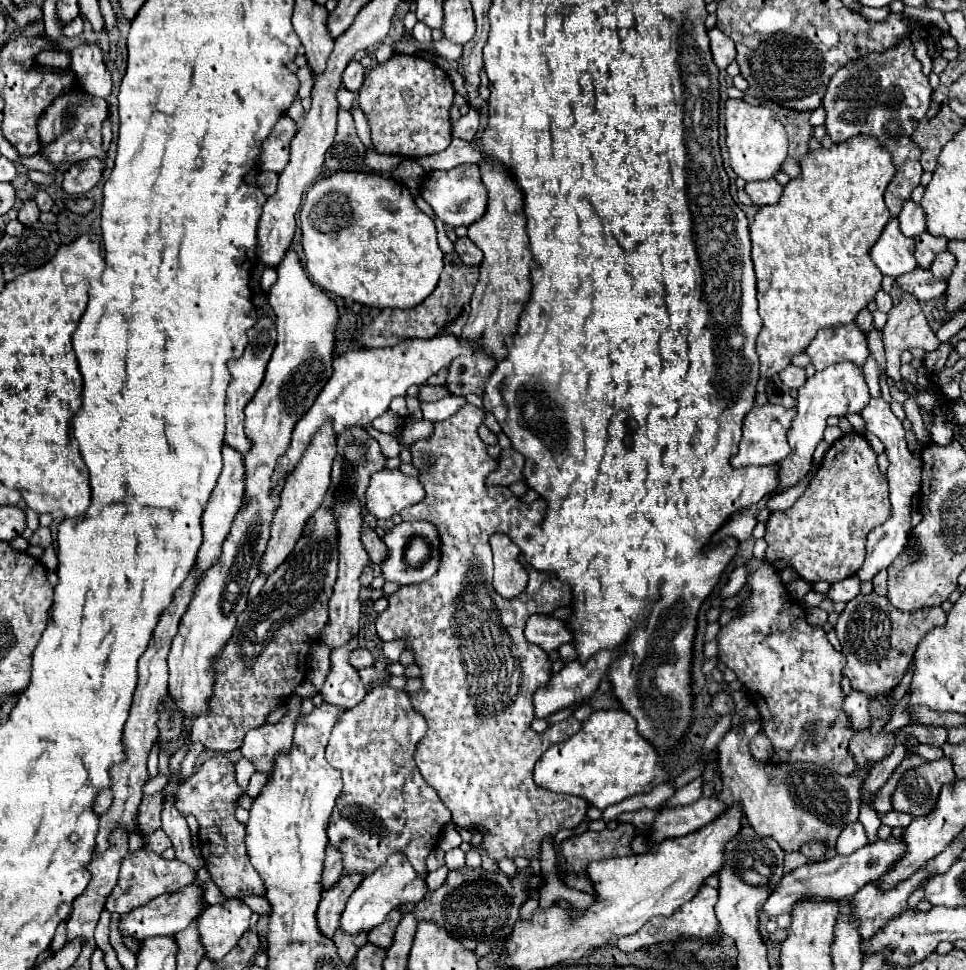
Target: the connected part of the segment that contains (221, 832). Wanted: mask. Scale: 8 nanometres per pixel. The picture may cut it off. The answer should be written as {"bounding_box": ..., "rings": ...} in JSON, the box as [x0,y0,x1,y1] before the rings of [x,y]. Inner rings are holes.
{"bounding_box":[175,757,265,897],"rings":[[[211,757],[205,761],[191,777],[187,777],[177,787],[175,807],[181,815],[195,815],[199,821],[199,843],[201,853],[211,873],[211,879],[217,883],[225,897],[249,897],[265,895],[265,883],[249,861],[245,847],[245,825],[235,819],[237,799],[243,791],[235,783],[235,765],[227,757]]]}

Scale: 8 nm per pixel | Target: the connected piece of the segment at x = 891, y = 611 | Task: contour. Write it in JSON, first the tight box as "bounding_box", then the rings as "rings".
{"bounding_box":[835,593,947,697],"rings":[[[877,593],[857,595],[845,605],[835,625],[843,653],[847,657],[843,675],[849,677],[851,687],[855,691],[861,691],[869,697],[885,695],[907,673],[907,667],[913,659],[913,651],[921,641],[921,637],[929,633],[933,627],[945,625],[945,621],[947,613],[941,607],[925,607],[913,613],[913,611],[899,611],[889,603],[885,595],[883,597]]]}

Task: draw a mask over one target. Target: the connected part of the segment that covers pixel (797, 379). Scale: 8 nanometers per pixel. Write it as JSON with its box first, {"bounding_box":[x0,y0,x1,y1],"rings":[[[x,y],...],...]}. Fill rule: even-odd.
{"bounding_box":[779,365,807,389],"rings":[[[795,365],[787,367],[785,371],[781,371],[779,377],[781,377],[781,381],[783,381],[787,387],[791,387],[791,389],[799,389],[799,387],[803,387],[805,381],[807,381],[805,371],[803,371],[801,367],[795,367]]]}

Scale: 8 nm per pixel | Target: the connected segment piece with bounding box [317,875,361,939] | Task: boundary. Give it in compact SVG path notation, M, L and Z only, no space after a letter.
M343 875L337 887L325 891L317 909L317 927L323 937L331 939L335 935L339 917L347 905L347 899L359 887L359 883L361 883L361 875Z

